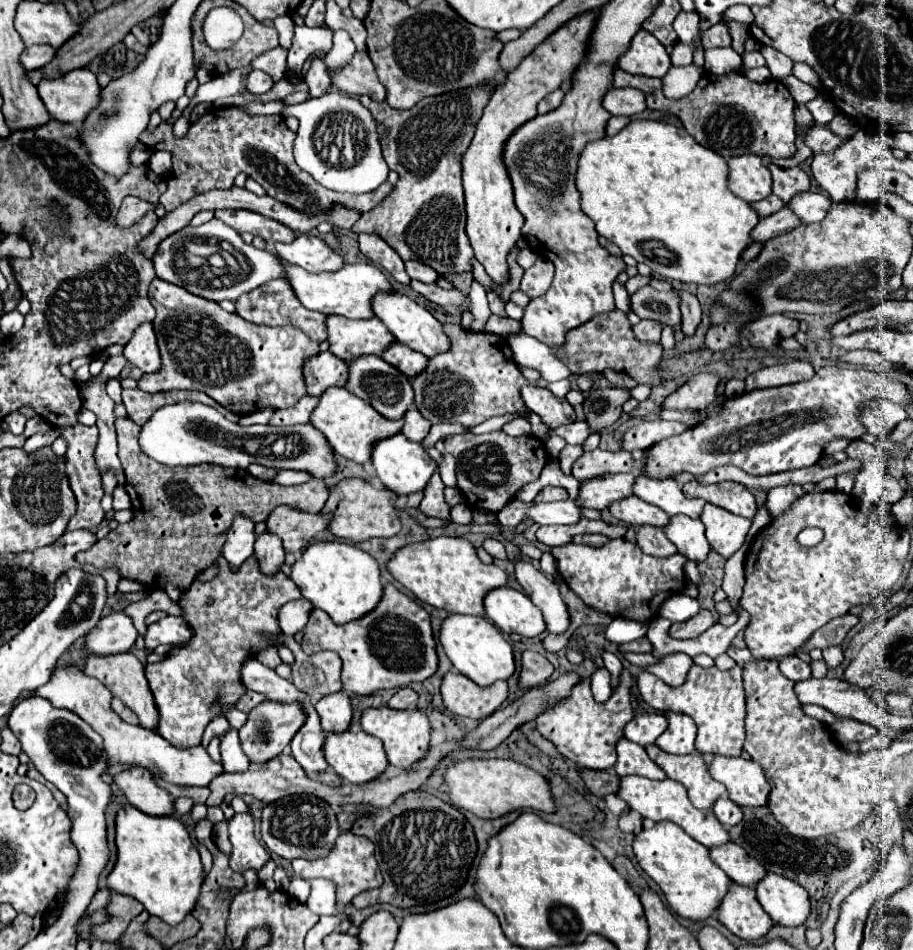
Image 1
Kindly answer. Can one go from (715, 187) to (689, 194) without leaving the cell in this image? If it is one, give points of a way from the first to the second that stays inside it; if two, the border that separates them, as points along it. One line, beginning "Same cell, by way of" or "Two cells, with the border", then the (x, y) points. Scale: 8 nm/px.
Same cell, by way of (703, 193)

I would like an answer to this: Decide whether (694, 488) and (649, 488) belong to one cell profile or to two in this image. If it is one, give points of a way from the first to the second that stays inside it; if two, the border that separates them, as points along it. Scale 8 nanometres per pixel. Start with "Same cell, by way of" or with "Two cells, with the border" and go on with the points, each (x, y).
Two cells, with the border (681, 486), (682, 491), (684, 492), (684, 495), (686, 497), (700, 497), (701, 499), (704, 499), (707, 503)

